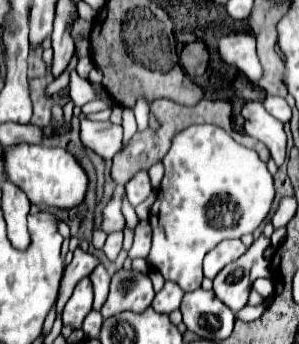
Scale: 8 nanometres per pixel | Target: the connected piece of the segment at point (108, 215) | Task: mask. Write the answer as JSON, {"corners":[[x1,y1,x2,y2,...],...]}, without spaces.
{"corners":[[117,185,113,199,103,207,103,225,101,225,101,229,105,233,111,233,111,231,117,231,117,229,125,227,125,217,121,213,121,195,123,195,123,191,125,191,125,187]]}

